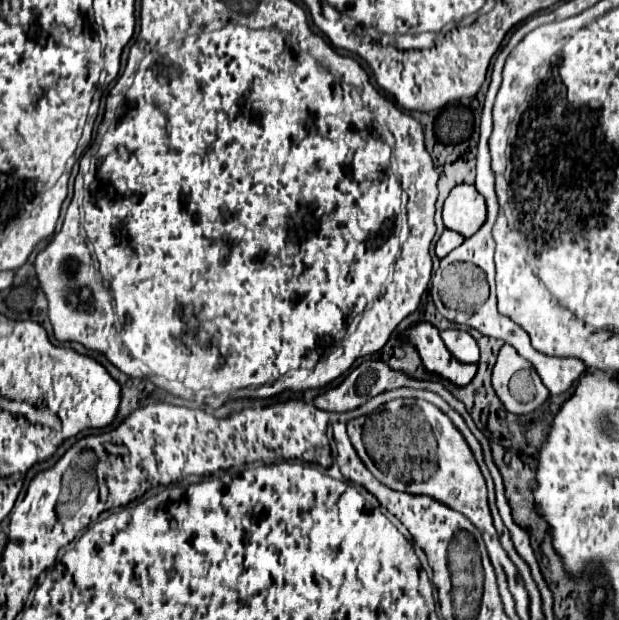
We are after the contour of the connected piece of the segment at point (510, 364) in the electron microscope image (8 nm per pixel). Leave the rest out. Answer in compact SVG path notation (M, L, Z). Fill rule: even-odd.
M505 344L505 346L501 348L501 352L499 352L499 356L497 356L497 362L495 362L495 366L493 366L493 388L495 388L497 396L499 396L499 400L505 404L505 408L507 408L509 412L513 412L513 414L533 412L535 408L539 408L539 406L549 398L549 390L541 384L541 378L537 376L537 372L533 370L533 366L531 366L523 356L519 356L519 352L513 350L511 344ZM521 368L531 370L531 376L533 376L535 386L537 386L537 396L535 396L535 400L533 400L533 402L527 402L527 404L517 402L517 400L509 394L509 390L507 390L509 378L511 378L517 370L521 370Z

